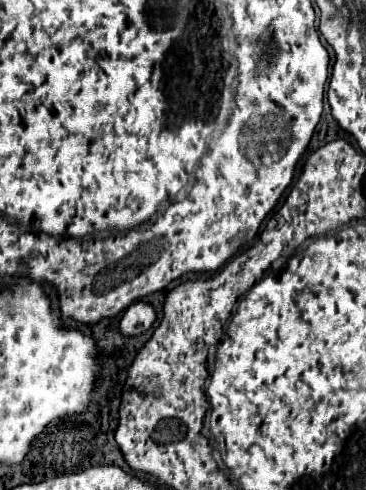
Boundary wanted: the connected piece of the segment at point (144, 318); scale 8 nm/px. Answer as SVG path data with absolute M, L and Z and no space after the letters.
M135 302L127 308L119 328L125 336L137 336L147 332L155 320L157 320L157 312L149 302Z

